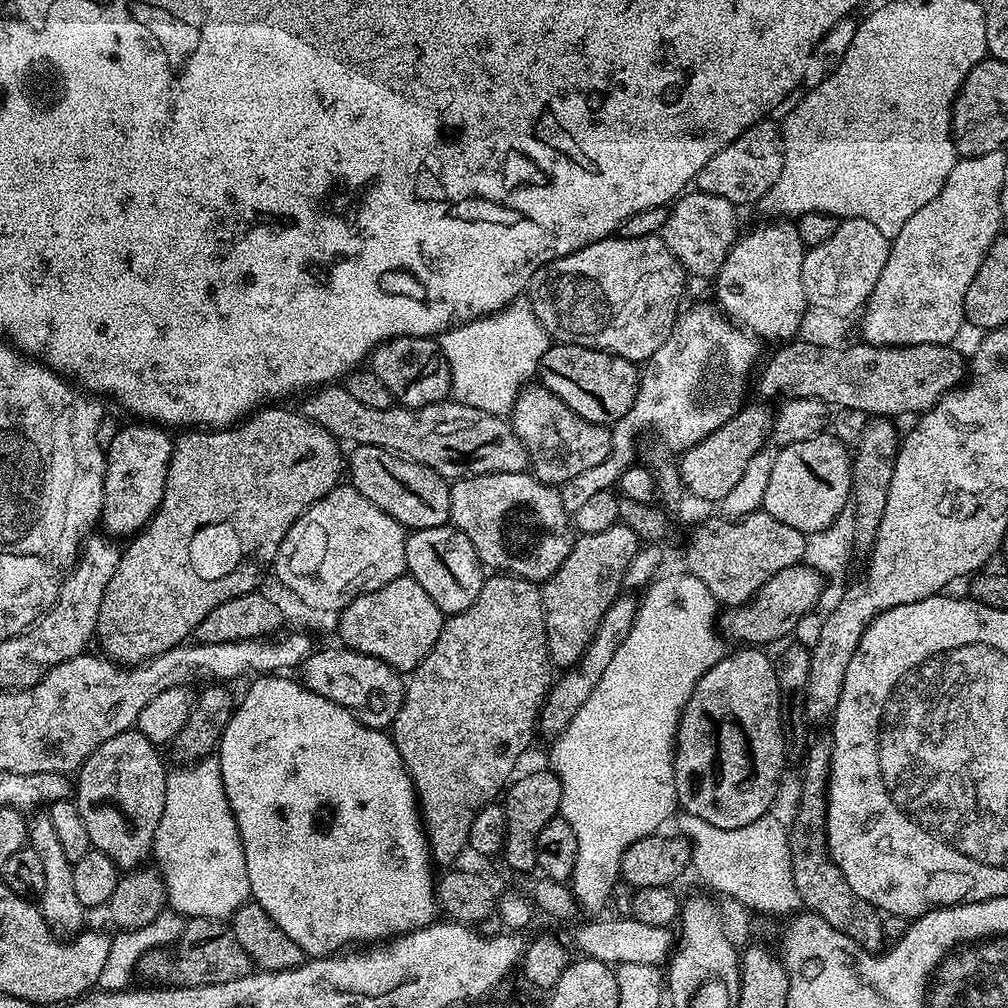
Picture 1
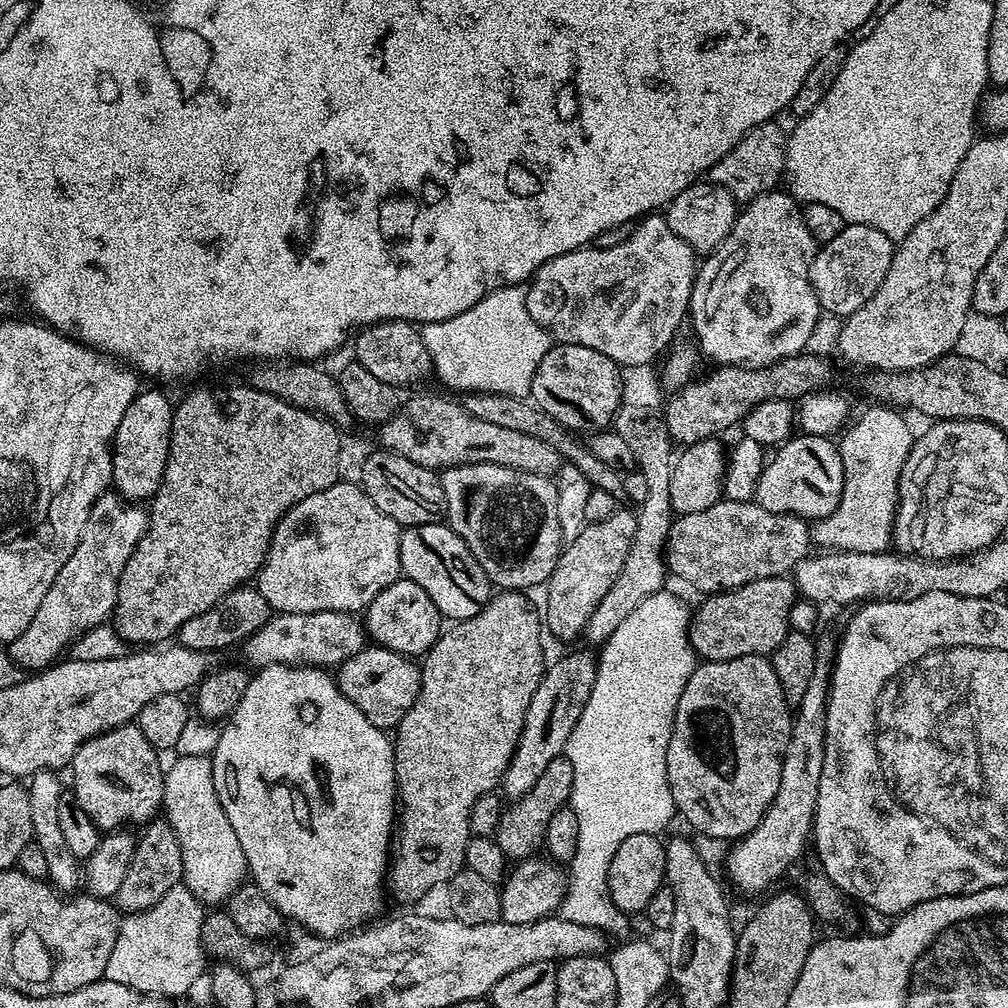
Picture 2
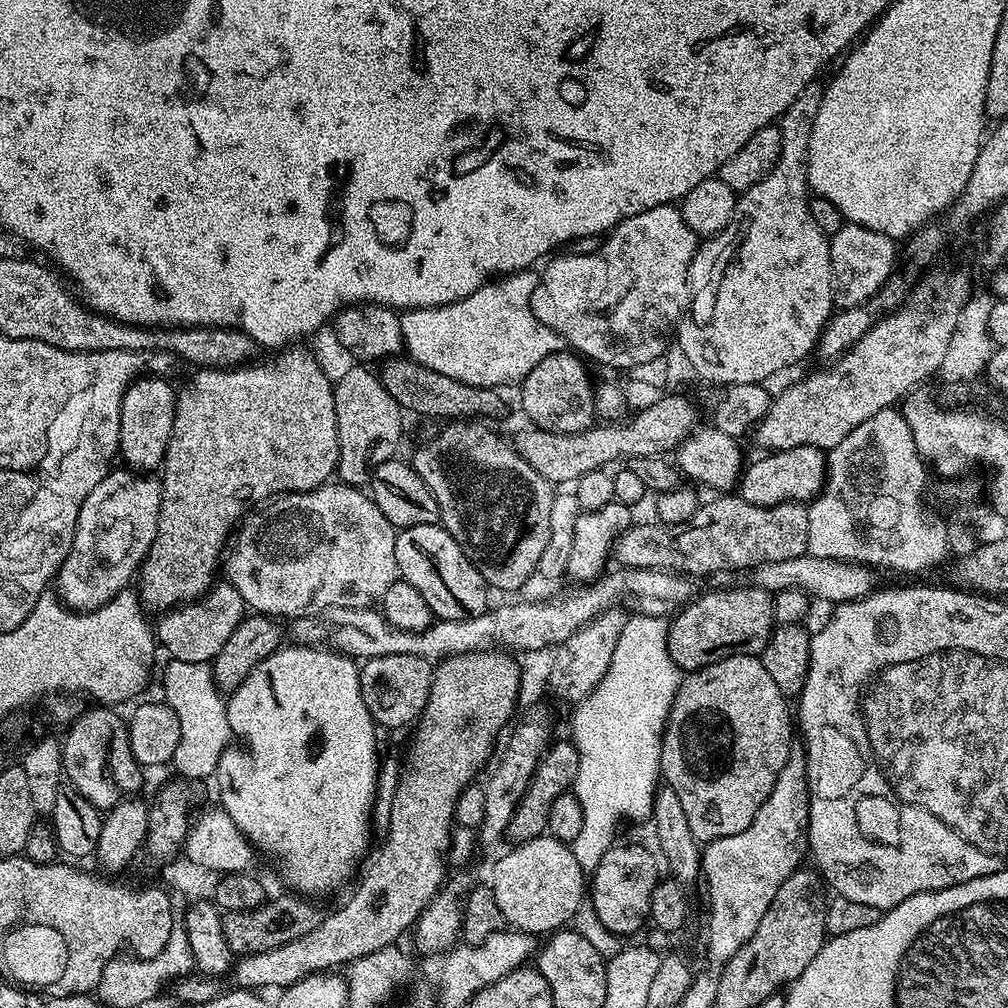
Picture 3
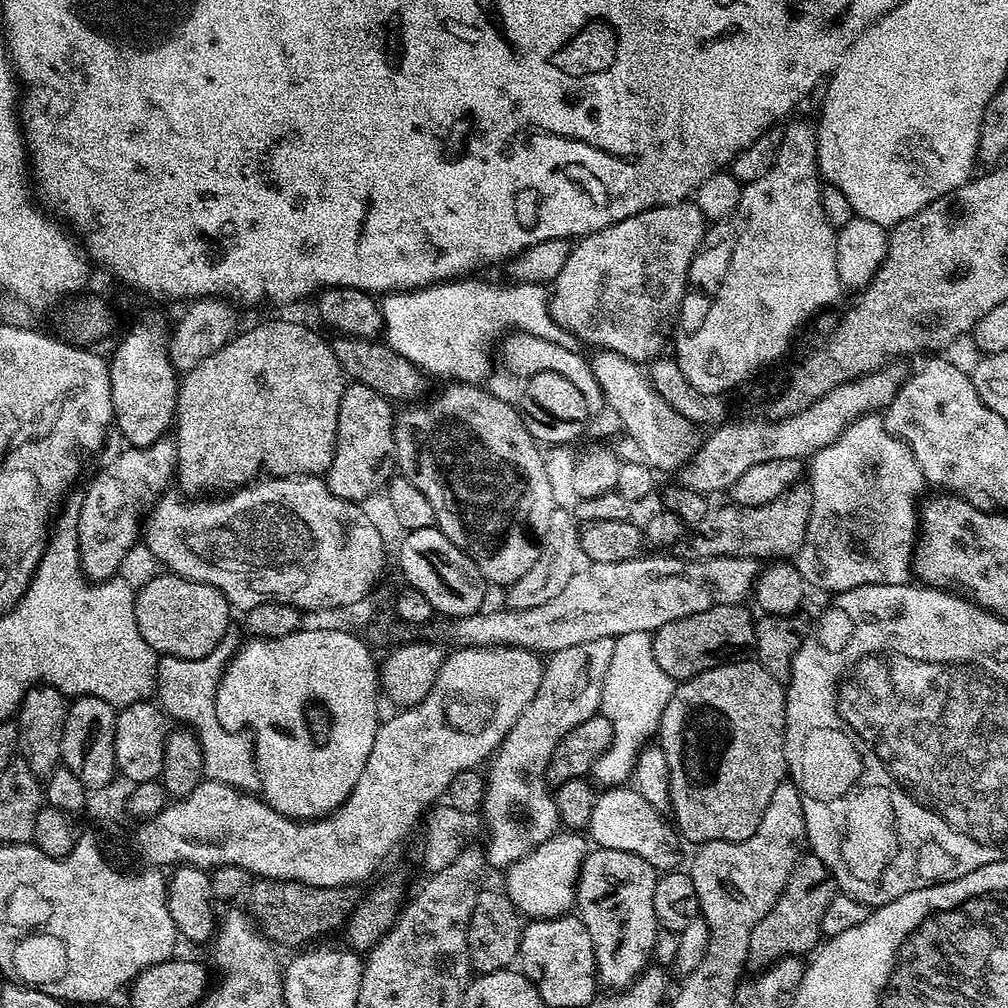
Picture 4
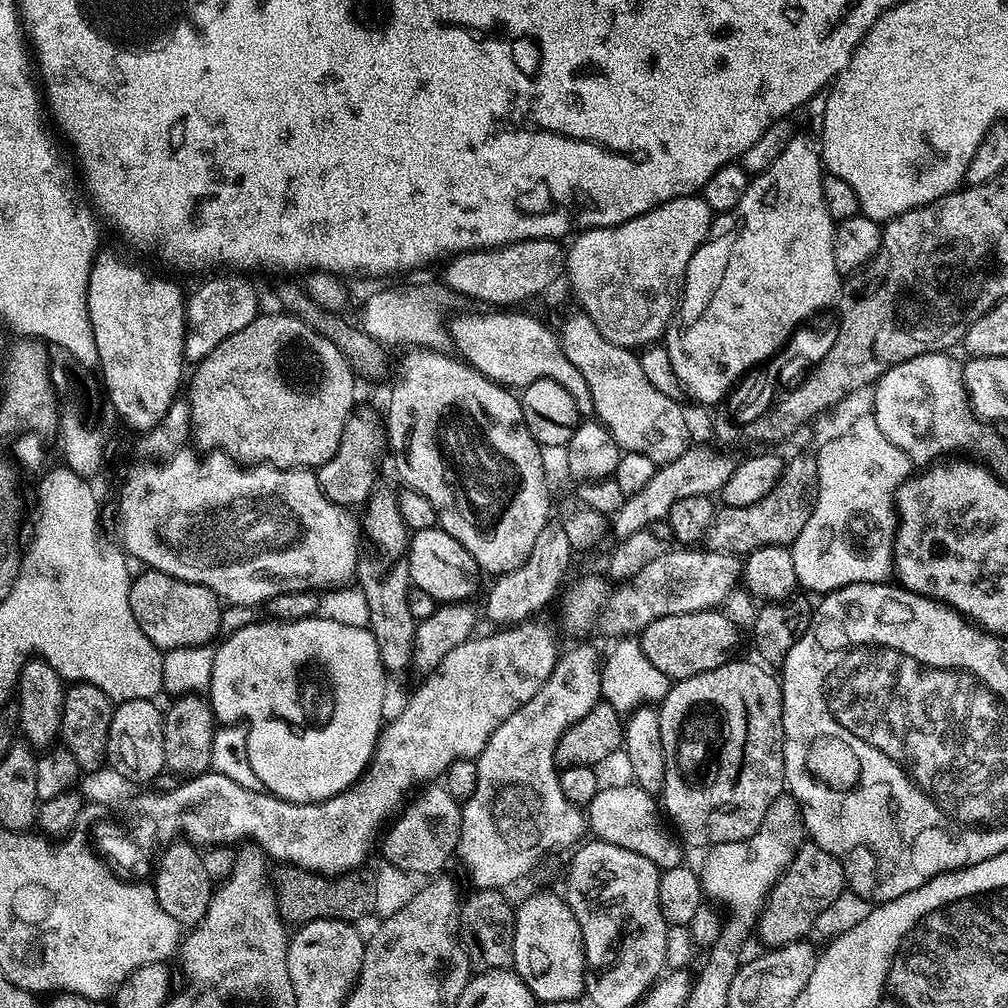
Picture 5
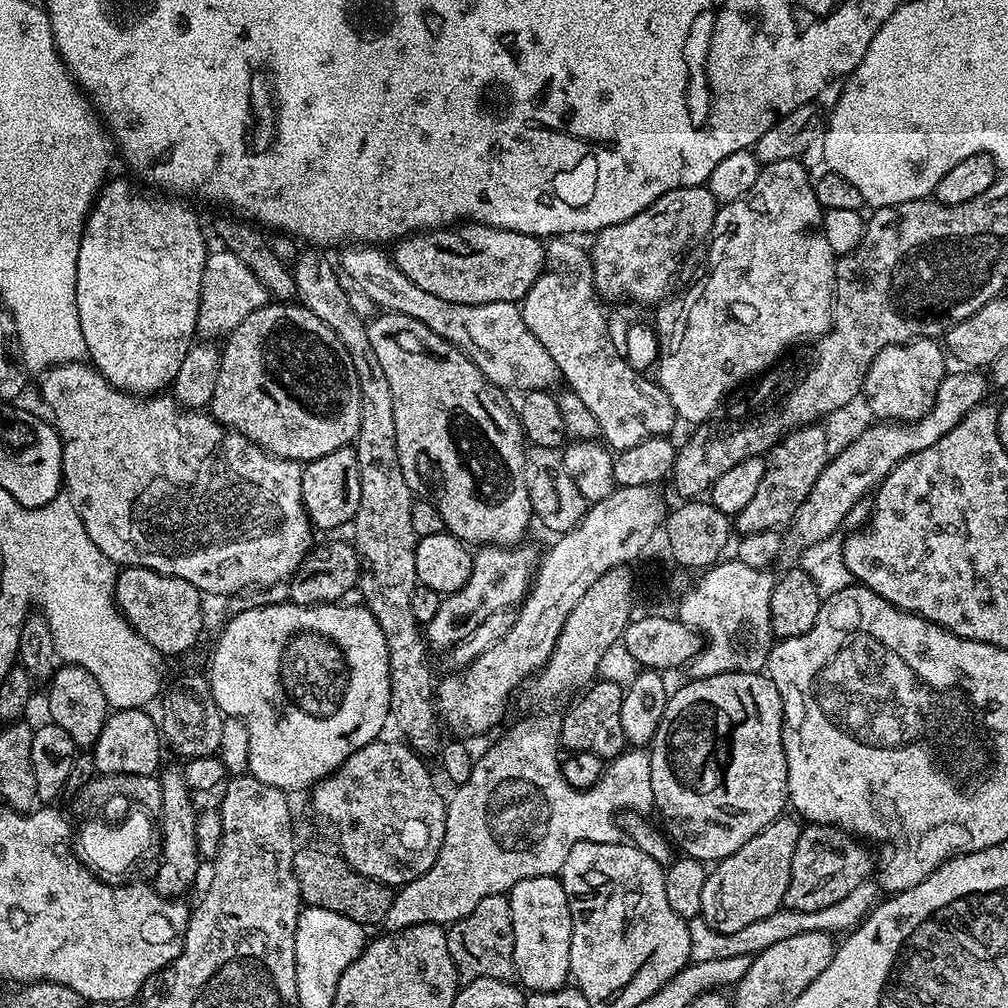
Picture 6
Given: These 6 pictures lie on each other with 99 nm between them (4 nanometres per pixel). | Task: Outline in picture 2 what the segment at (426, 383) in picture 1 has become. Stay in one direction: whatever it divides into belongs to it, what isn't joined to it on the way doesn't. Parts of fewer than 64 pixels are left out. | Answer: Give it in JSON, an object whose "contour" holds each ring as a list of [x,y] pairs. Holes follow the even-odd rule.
{"contour":[[[379,320],[377,324],[359,329],[355,333],[355,340],[355,363],[366,366],[370,374],[375,374],[392,388],[403,390],[411,384],[420,384],[427,376],[433,375],[430,350],[426,350],[426,342],[422,342],[420,328],[415,323],[406,320]]]}

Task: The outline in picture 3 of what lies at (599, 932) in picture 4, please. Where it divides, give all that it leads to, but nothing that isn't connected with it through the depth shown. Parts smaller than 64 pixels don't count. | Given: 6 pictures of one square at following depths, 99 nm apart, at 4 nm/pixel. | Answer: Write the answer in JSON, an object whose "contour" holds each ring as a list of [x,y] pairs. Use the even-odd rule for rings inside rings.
{"contour":[[[619,844],[602,854],[602,862],[598,862],[595,872],[591,873],[590,907],[611,932],[627,938],[631,932],[639,933],[649,919],[650,898],[658,883],[657,857],[652,857],[640,844]]]}

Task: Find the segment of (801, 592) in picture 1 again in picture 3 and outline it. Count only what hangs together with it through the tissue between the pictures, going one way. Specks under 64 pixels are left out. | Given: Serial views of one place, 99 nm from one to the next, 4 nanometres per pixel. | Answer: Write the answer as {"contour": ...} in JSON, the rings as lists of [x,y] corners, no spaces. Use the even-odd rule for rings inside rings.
{"contour":[[[747,587],[716,588],[705,596],[697,595],[671,617],[668,626],[668,649],[670,658],[674,658],[681,670],[685,673],[697,672],[699,668],[731,656],[759,656],[763,652],[766,642],[770,642],[774,627],[773,593],[764,588]]]}

